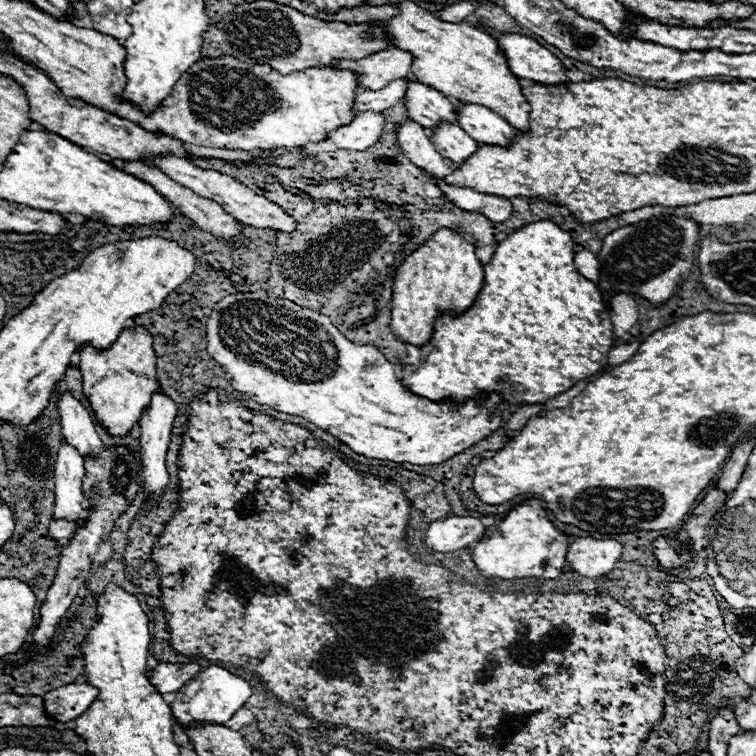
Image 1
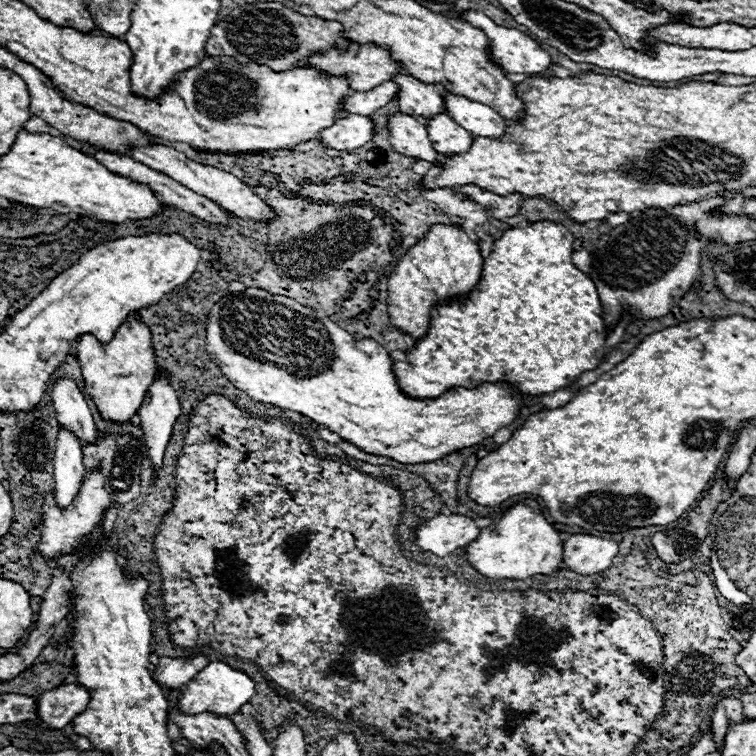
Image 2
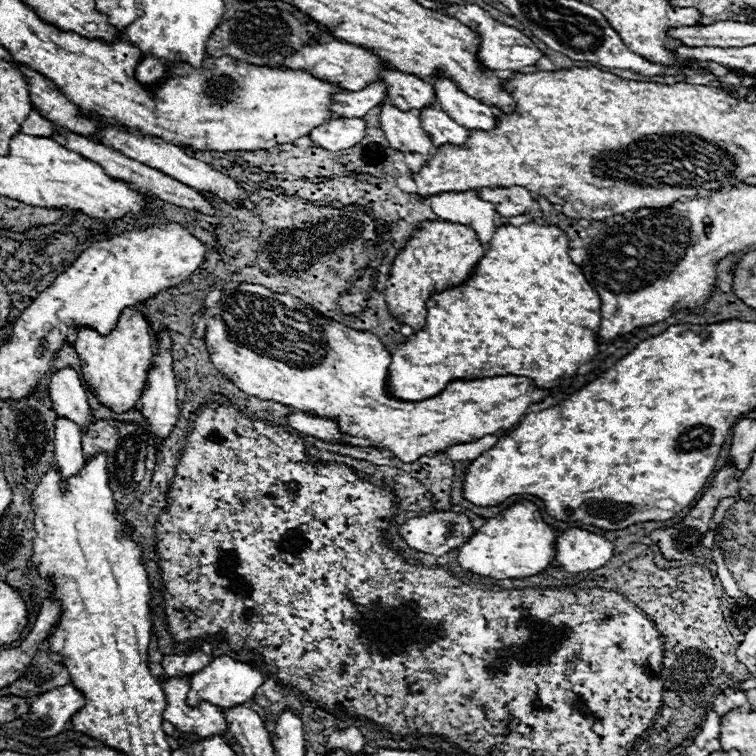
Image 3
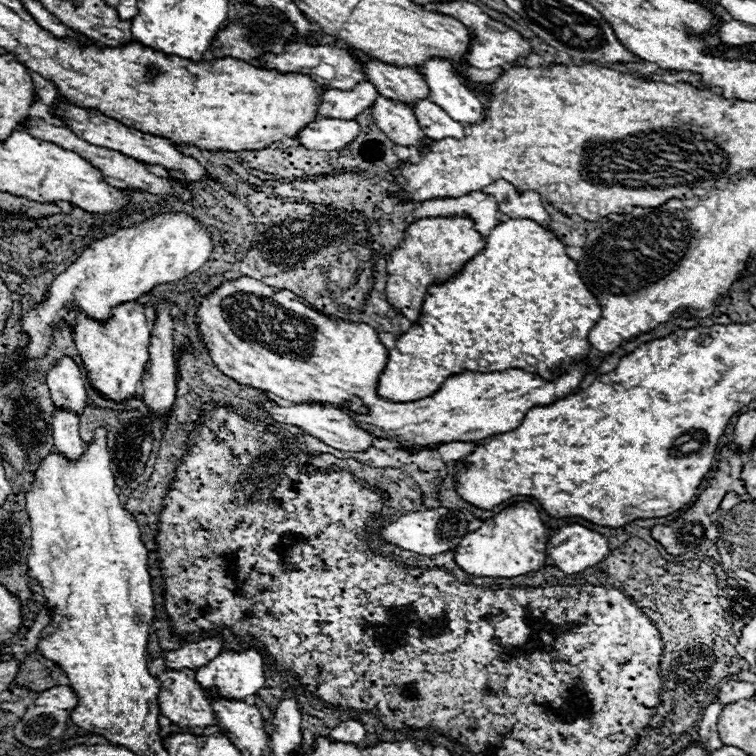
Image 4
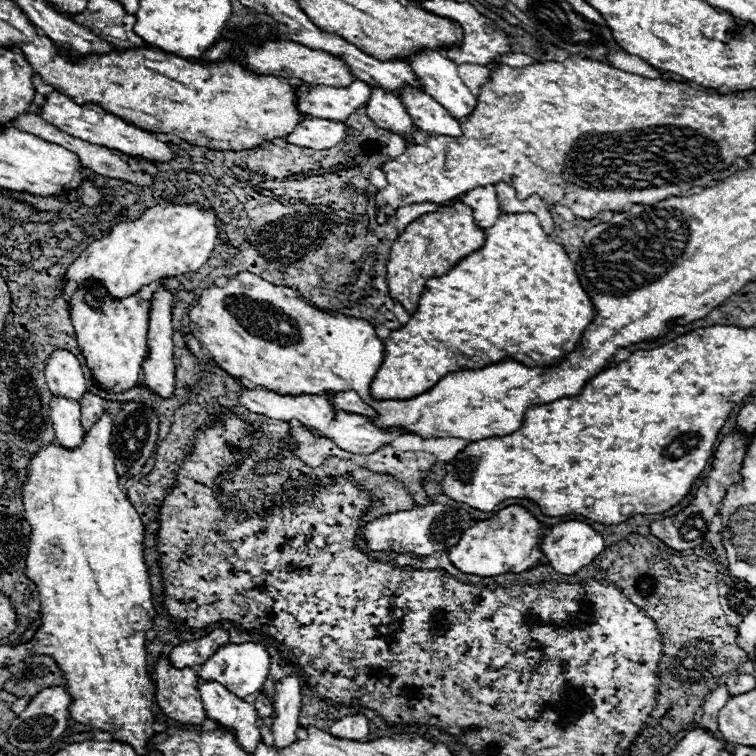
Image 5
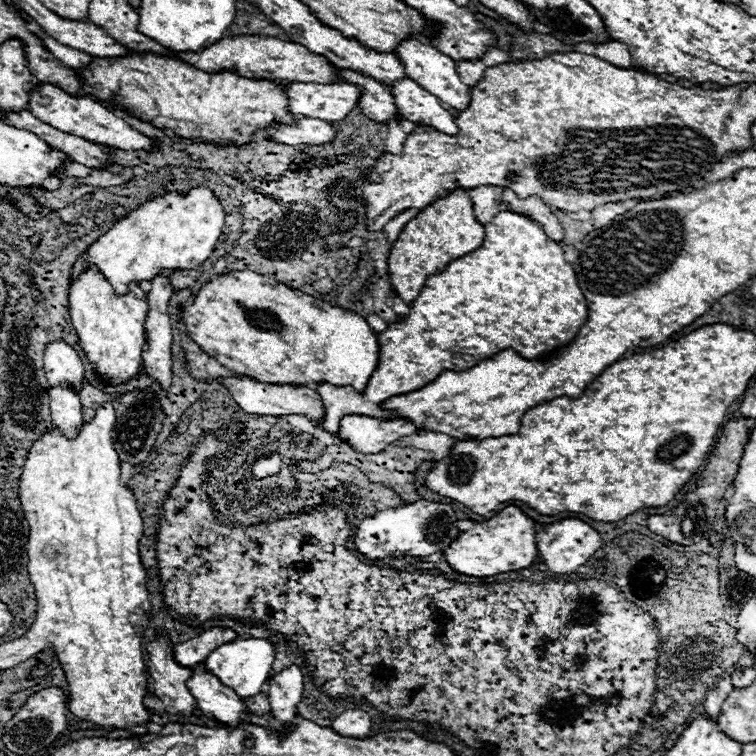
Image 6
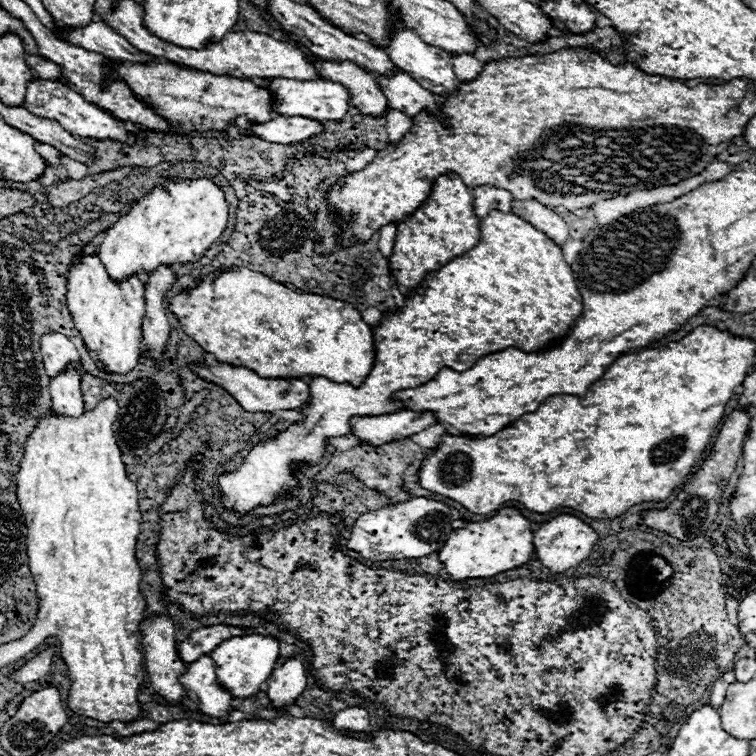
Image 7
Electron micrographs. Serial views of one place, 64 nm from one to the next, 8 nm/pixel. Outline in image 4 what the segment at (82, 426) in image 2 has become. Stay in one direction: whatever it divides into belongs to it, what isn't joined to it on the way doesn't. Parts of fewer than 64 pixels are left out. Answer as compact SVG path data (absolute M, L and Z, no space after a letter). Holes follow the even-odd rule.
M62 358L48 372L46 384L50 388L50 396L56 408L68 408L72 412L78 412L78 416L84 412L88 402L84 376L70 358Z

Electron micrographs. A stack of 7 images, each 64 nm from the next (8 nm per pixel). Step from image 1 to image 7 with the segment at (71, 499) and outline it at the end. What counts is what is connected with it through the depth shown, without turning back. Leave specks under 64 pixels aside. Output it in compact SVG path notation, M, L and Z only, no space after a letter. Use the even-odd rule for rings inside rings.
M70 368L50 380L50 400L56 416L80 416L84 412L80 376L76 368Z

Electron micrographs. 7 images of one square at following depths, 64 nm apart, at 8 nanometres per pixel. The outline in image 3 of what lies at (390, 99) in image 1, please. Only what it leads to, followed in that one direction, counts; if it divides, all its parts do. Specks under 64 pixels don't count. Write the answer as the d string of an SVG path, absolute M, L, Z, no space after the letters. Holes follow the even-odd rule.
M370 84L358 92L340 92L332 96L332 112L340 114L342 118L356 118L368 114L372 108L380 106L388 98L386 84Z

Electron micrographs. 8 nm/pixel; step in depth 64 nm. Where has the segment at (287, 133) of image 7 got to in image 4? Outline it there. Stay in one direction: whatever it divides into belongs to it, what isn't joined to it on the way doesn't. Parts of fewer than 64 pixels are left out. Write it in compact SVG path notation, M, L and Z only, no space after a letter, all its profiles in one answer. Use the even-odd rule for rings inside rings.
M318 120L308 124L298 138L306 148L314 150L340 150L360 134L360 124L356 120Z

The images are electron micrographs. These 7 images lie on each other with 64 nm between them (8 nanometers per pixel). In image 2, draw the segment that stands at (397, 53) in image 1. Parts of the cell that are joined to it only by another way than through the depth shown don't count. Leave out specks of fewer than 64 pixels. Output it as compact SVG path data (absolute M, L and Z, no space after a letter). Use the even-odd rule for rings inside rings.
M352 44L348 50L340 52L340 50L328 50L324 56L318 54L310 60L310 68L316 68L319 72L326 72L332 75L348 76L350 78L350 86L354 90L372 90L388 80L392 80L392 76L396 74L406 74L404 68L400 66L400 62L392 60L390 52L384 48L376 48L370 44Z

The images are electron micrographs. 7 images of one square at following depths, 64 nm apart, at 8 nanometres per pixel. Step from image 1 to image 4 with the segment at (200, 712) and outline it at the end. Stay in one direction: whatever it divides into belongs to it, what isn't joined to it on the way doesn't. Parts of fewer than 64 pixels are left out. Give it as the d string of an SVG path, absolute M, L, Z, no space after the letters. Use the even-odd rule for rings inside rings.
M248 648L244 652L220 652L210 664L196 670L196 682L208 692L210 688L218 688L220 698L244 700L256 694L264 686L264 660L256 648Z

